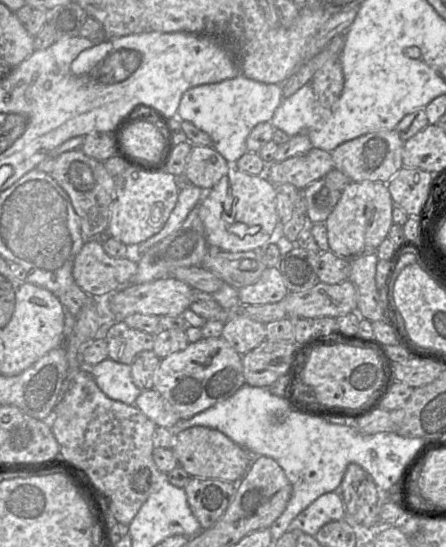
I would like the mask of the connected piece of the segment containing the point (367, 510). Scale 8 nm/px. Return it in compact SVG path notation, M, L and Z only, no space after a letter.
M350 463L339 487L345 508L345 518L352 526L372 527L379 524L383 492L372 476L356 463Z

